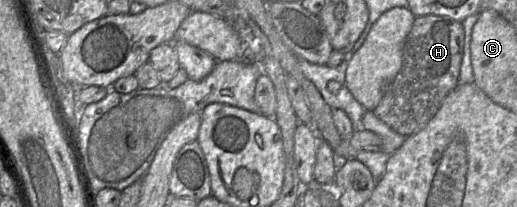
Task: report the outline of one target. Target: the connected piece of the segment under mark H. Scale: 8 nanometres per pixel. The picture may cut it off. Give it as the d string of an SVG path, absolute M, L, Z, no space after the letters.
M415 17L406 37L402 65L386 86L373 113L395 132L408 137L425 126L440 108L445 97L459 84L464 47L461 22L449 17Z

